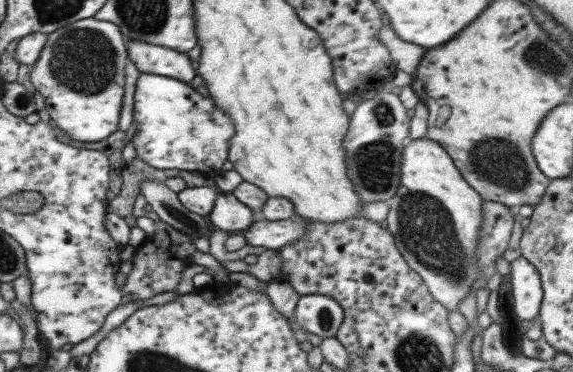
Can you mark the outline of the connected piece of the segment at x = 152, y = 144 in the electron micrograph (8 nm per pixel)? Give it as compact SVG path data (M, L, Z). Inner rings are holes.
M140 73L136 82L133 111L137 133L130 141L135 144L136 155L155 169L201 171L204 175L216 176L222 173L221 166L228 160L229 141L235 135L235 124L231 116L215 104L211 95L204 97L195 90L194 84L155 73Z

